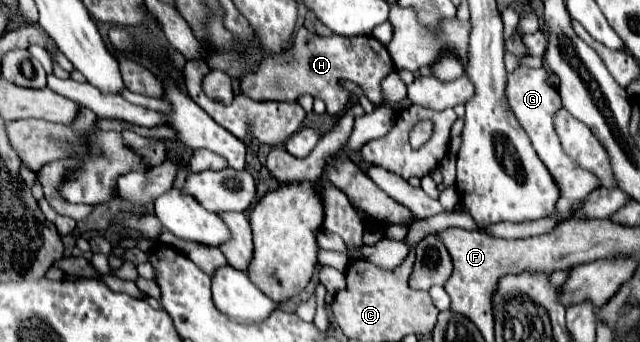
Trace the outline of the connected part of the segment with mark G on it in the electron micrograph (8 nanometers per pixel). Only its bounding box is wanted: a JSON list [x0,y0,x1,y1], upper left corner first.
[506,67,600,218]

